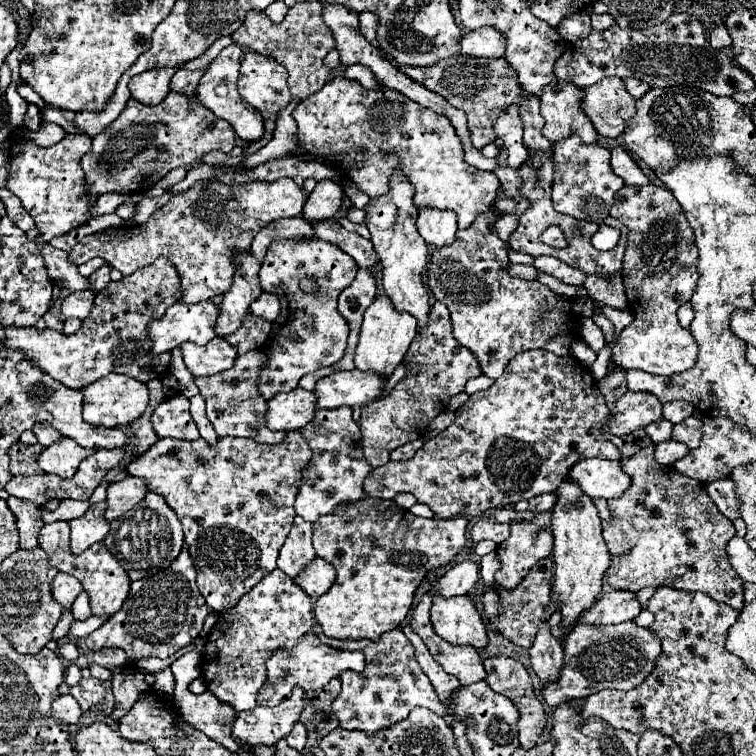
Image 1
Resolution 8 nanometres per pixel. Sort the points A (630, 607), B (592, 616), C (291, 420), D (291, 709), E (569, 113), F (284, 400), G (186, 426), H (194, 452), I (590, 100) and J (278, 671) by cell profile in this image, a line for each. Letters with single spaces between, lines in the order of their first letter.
A B
C F
D
E
G
H
I
J

